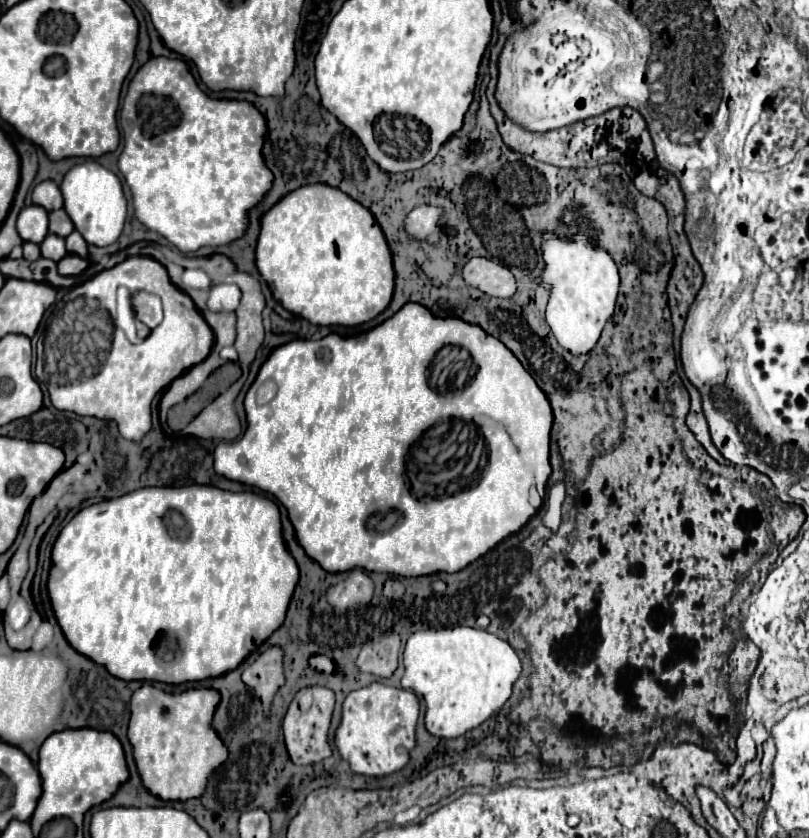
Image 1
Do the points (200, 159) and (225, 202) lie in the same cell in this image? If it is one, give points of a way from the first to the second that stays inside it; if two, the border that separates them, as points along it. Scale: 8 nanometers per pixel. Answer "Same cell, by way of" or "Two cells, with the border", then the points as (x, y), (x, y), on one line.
Same cell, by way of (197, 181)

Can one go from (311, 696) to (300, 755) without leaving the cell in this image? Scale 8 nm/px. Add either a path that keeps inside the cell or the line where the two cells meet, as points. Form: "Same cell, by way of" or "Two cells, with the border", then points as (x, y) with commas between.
Same cell, by way of (302, 725)

